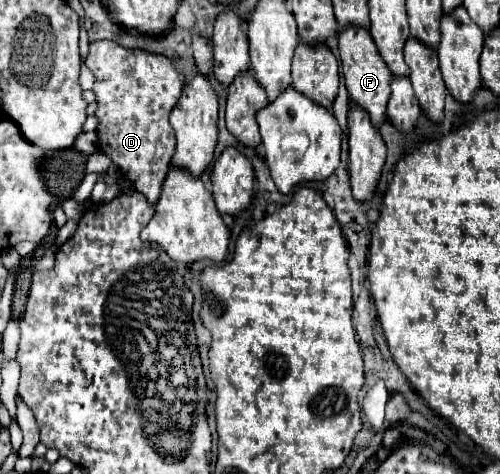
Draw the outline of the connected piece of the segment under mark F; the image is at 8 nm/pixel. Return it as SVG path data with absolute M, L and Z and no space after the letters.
M348 26L348 30L338 32L338 50L342 60L342 70L346 78L346 88L350 94L350 100L362 108L368 110L372 124L378 126L386 118L386 104L390 98L390 76L384 58L380 56L372 34L362 26Z

